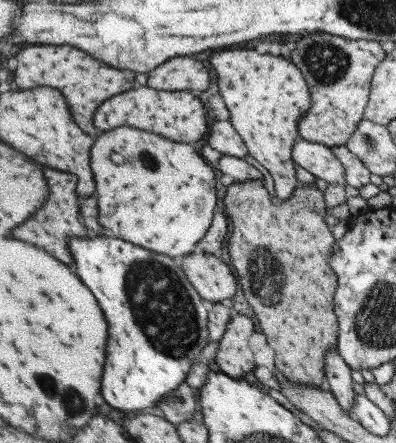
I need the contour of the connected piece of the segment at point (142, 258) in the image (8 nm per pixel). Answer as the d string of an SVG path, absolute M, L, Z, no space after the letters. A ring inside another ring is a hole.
M106 236L70 237L67 242L78 278L94 292L104 318L108 318L108 362L104 364L102 376L104 400L118 410L134 413L158 406L165 395L172 394L172 390L178 390L186 382L192 363L199 359L202 349L211 342L208 336L207 302L192 286L183 268L165 254L154 254L140 246Z

